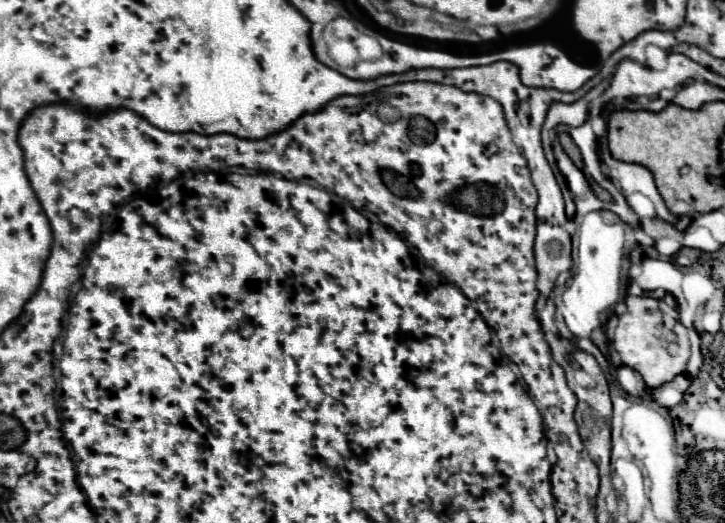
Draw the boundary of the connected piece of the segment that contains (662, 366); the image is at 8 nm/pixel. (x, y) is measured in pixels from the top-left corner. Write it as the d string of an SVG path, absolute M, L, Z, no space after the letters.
M626 297L626 313L620 315L620 323L614 331L614 347L622 357L622 363L636 369L648 387L660 387L662 383L672 381L676 375L686 371L690 357L688 329L678 321L676 307L664 303L664 299L654 297Z

